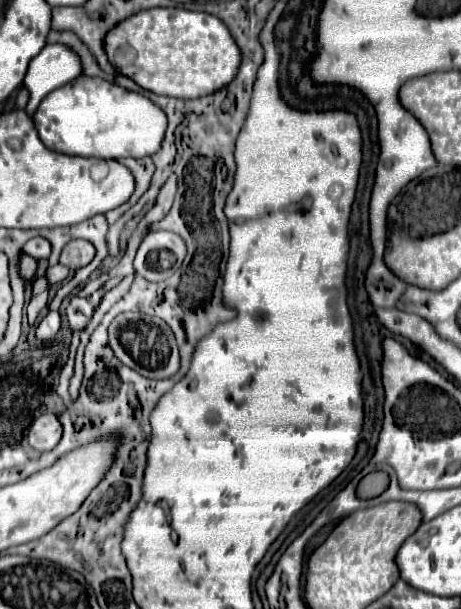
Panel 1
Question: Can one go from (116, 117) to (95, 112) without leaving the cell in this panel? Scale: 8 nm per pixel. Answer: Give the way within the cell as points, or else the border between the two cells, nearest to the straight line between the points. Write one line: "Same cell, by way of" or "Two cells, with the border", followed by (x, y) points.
Same cell, by way of (106, 108)

